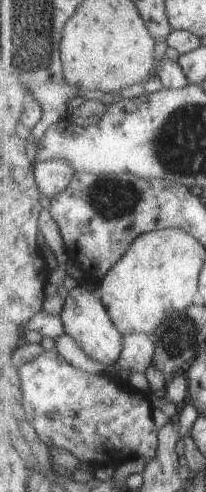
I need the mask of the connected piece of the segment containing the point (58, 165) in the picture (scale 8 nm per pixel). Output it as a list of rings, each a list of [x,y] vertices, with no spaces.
[[[66,160],[46,161],[35,169],[39,187],[51,199],[70,187],[77,171]]]

